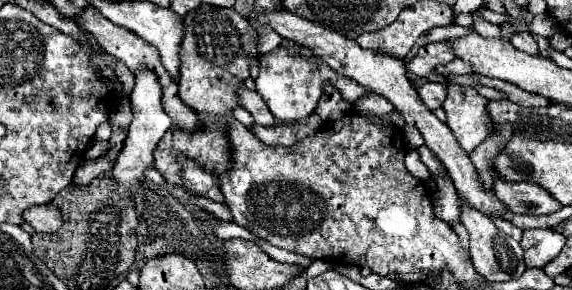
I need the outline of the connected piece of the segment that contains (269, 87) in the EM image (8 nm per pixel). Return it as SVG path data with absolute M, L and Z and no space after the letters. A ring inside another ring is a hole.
M276 48L276 50L260 56L260 62L262 62L262 68L260 68L260 74L256 78L256 92L264 98L270 112L278 120L284 120L284 122L298 122L298 120L308 118L314 112L314 108L322 96L324 82L330 82L342 94L342 98L348 100L350 104L356 102L358 98L370 94L368 88L356 84L354 80L348 80L348 78L336 74L332 68L328 68L316 56L314 58L292 56L286 48ZM316 64L318 64L318 68L316 68Z

